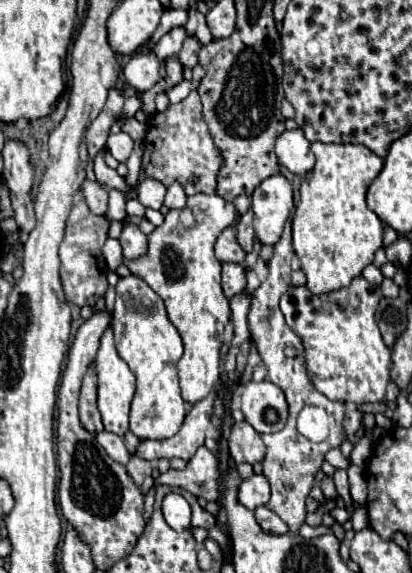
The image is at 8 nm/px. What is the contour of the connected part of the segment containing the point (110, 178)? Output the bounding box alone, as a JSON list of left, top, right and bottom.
[94,148,126,190]

